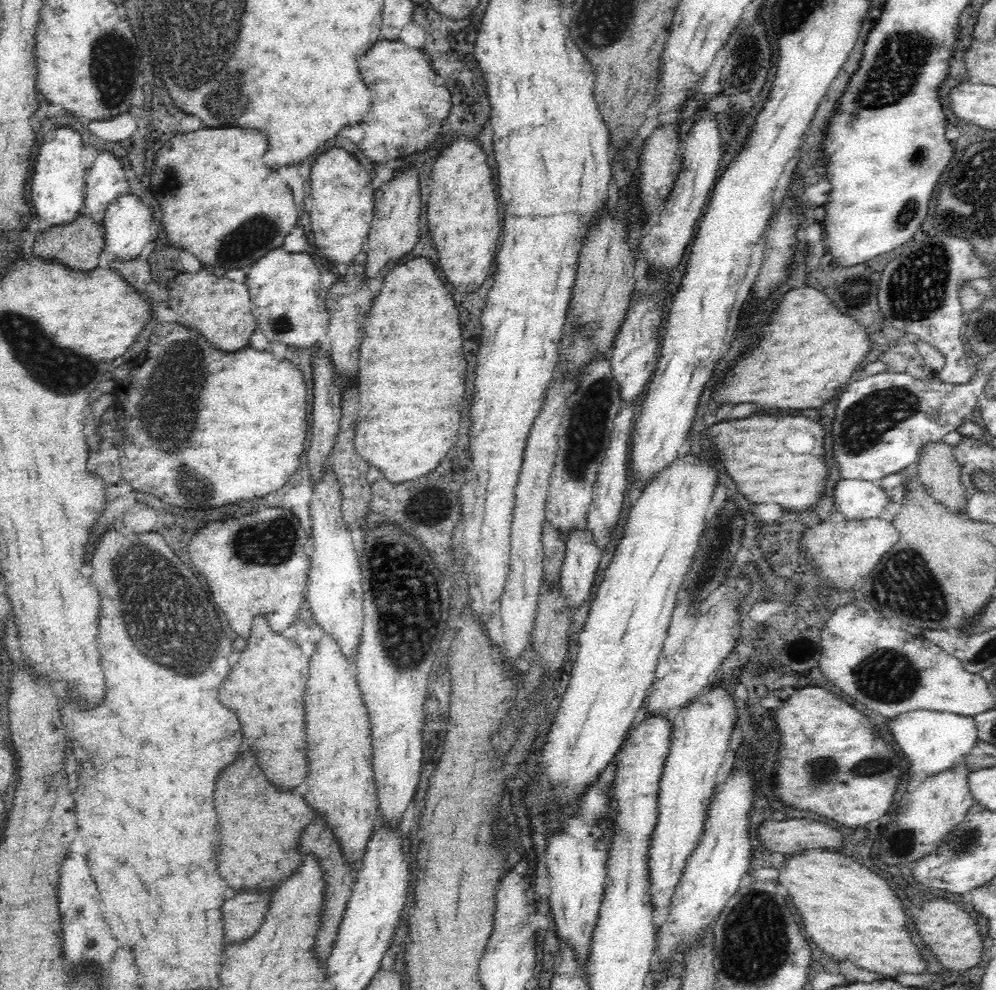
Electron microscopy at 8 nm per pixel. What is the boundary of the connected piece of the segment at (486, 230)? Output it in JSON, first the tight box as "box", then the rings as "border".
{"box":[427,138,503,292],"border":[[[456,138],[452,146],[448,146],[444,152],[437,156],[432,164],[432,179],[430,182],[430,194],[427,202],[427,224],[432,240],[436,244],[438,256],[440,256],[440,268],[446,274],[446,280],[454,288],[464,288],[466,292],[474,292],[484,285],[486,278],[492,272],[492,264],[497,255],[498,238],[500,238],[503,226],[499,220],[498,198],[496,197],[496,184],[492,168],[486,162],[487,154],[482,150],[476,140],[469,138]]]}

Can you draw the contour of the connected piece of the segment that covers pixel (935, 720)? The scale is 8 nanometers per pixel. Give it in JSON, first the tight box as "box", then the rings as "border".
{"box":[887,710,979,779],"border":[[[914,710],[898,714],[887,726],[892,738],[908,758],[909,774],[912,774],[910,779],[920,773],[932,776],[932,774],[948,770],[948,767],[958,762],[960,756],[965,757],[969,754],[970,749],[979,740],[974,717],[960,716],[950,712]]]}

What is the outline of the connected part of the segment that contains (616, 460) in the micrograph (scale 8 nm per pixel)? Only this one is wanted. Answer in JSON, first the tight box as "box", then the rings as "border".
{"box":[587,404,634,552],"border":[[[626,404],[620,406],[620,412],[614,420],[614,429],[612,438],[610,438],[610,448],[606,450],[606,458],[599,466],[599,474],[594,485],[594,492],[592,504],[590,504],[589,512],[587,514],[587,531],[591,536],[591,543],[599,552],[606,552],[608,544],[612,542],[612,532],[620,522],[622,516],[622,502],[626,498],[628,492],[628,474],[630,474],[630,467],[628,468],[628,456],[630,456],[630,436],[633,434],[632,416],[634,416],[634,404]]]}

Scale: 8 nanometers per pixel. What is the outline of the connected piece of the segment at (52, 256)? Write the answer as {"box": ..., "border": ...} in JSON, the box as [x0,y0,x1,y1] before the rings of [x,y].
{"box":[33,214,105,272],"border":[[[85,214],[72,224],[62,227],[51,227],[44,232],[39,230],[33,237],[33,254],[45,262],[55,262],[77,272],[90,272],[98,268],[98,258],[105,250],[104,237],[100,235],[98,225]]]}

